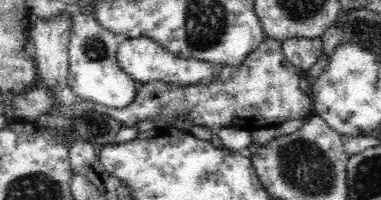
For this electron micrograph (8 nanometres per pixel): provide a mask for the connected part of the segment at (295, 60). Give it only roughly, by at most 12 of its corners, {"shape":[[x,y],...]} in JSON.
{"shape":[[321,37],[284,40],[282,53],[307,73],[323,54]]}

